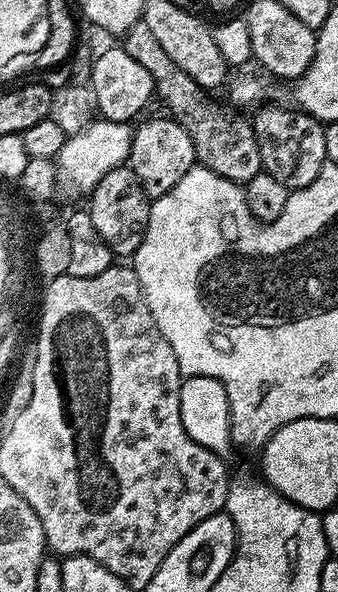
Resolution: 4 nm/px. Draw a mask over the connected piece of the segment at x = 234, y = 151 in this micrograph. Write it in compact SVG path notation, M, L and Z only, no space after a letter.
M143 18L134 22L134 26L130 26L130 30L124 33L122 47L126 54L130 54L130 58L135 58L149 72L150 78L154 78L158 100L169 108L165 109L184 127L186 134L190 134L199 167L214 170L214 174L241 186L262 171L262 154L258 154L258 138L254 138L251 119L247 115L227 112L222 105L215 104L208 97L211 95L200 88L198 82L194 82L190 74L186 74L186 70L181 70L168 57L166 50L162 50Z

